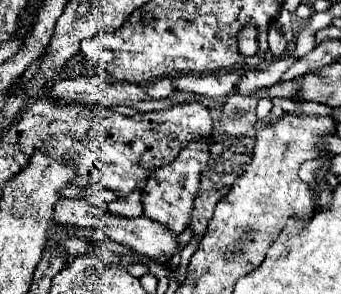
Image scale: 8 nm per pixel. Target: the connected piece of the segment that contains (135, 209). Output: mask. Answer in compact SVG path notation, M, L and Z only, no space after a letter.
M135 189L127 199L117 199L109 203L109 211L115 215L123 215L123 217L139 217L143 213L141 189Z

